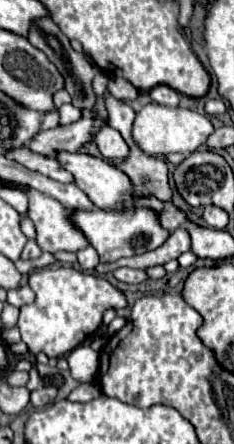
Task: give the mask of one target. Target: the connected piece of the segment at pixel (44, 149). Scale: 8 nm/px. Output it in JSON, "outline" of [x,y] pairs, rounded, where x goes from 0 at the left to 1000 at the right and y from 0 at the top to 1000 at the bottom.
{"outline":[[[355,261],[321,279],[244,284],[226,293],[175,293],[132,315],[124,333],[209,356],[235,356],[244,342],[329,342],[423,288],[432,288],[432,270],[397,261]]]}

